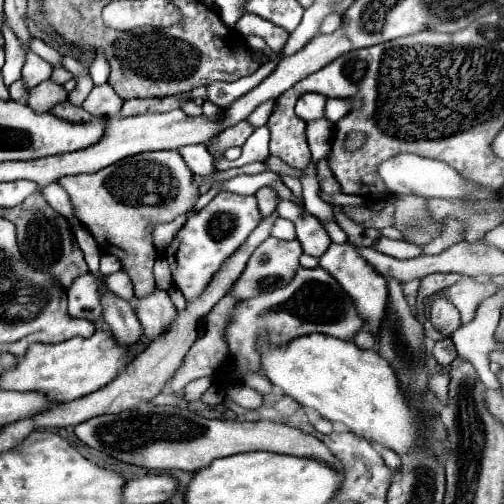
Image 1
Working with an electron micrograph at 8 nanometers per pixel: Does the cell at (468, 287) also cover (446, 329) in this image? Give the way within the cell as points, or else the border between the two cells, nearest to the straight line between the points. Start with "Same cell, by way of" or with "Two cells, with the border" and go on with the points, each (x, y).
Two cells, with the border (428, 305), (434, 304), (435, 302), (437, 302), (439, 298), (447, 299), (460, 312), (461, 322), (463, 324)

